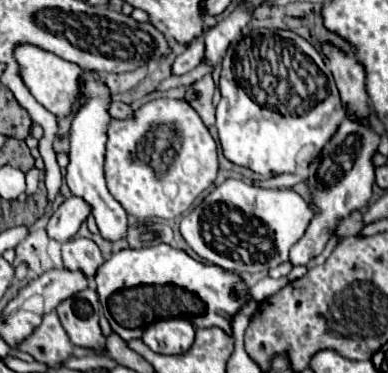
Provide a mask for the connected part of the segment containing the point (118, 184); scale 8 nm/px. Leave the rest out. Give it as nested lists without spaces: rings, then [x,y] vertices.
[[[155,99],[125,119],[111,119],[107,127],[105,179],[111,195],[123,205],[127,215],[137,219],[175,219],[185,213],[199,193],[213,185],[217,177],[217,145],[199,113],[185,99]]]

